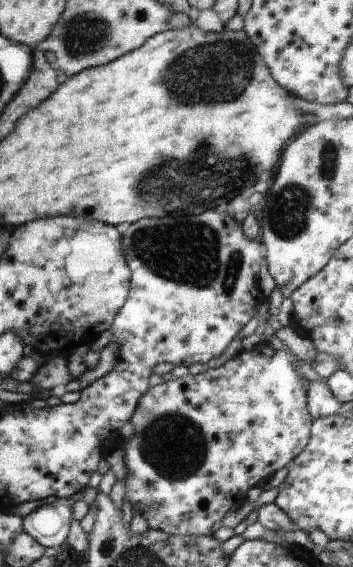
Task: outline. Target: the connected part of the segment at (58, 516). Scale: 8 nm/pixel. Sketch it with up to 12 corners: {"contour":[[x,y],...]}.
{"contour":[[74,502],[43,504],[22,518],[23,531],[45,548],[60,548]]}

